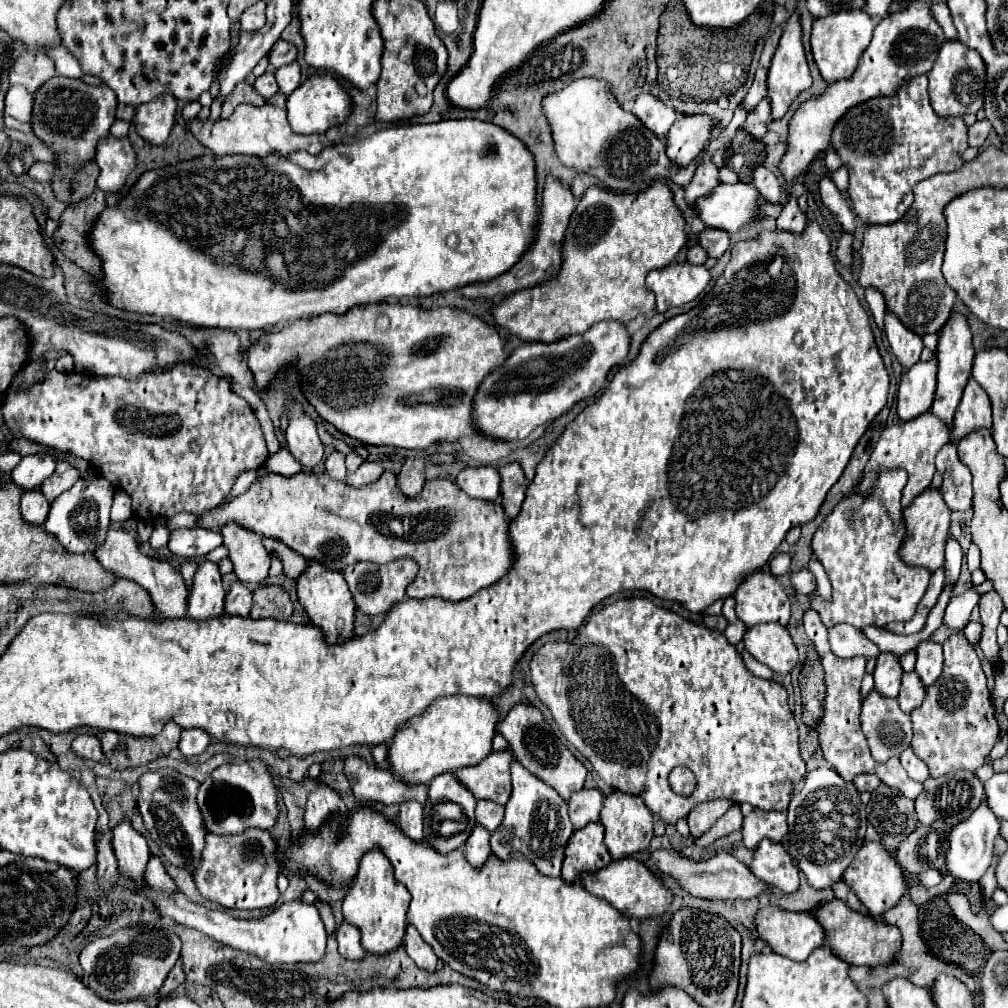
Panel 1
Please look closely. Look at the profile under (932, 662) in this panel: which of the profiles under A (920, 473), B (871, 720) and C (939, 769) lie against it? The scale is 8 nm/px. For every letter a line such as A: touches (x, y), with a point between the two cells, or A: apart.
A: apart
B: apart
C: touches (942, 667)

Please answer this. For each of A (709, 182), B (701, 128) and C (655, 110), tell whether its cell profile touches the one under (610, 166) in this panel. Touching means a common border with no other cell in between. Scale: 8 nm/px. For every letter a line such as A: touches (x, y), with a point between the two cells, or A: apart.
A: touches (694, 173)
B: touches (672, 160)
C: touches (645, 125)

